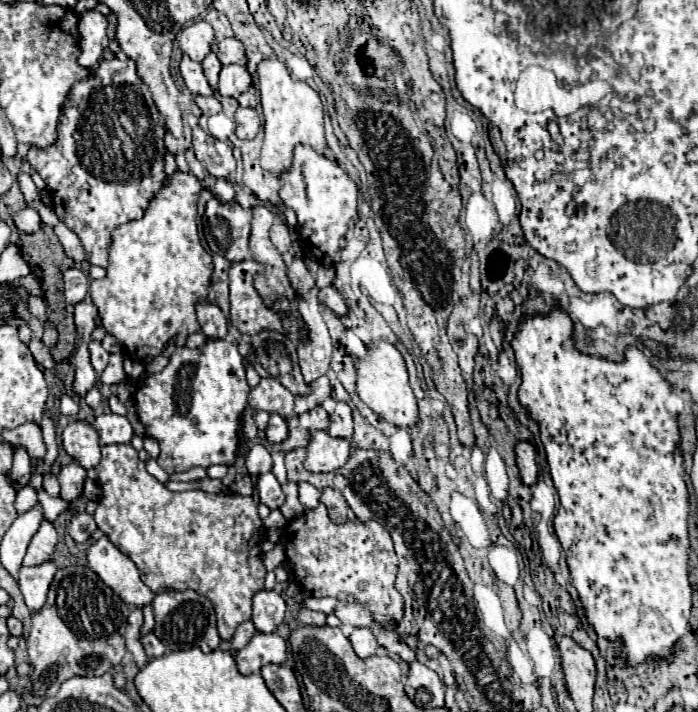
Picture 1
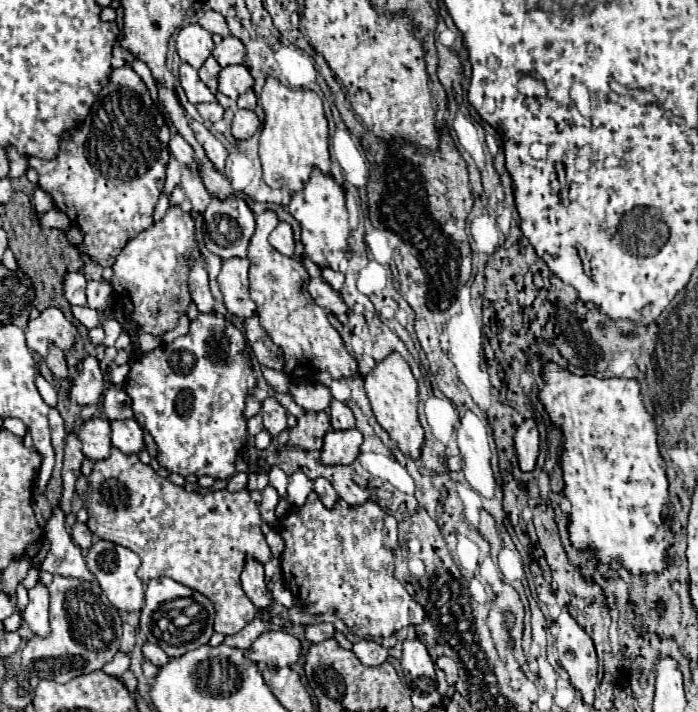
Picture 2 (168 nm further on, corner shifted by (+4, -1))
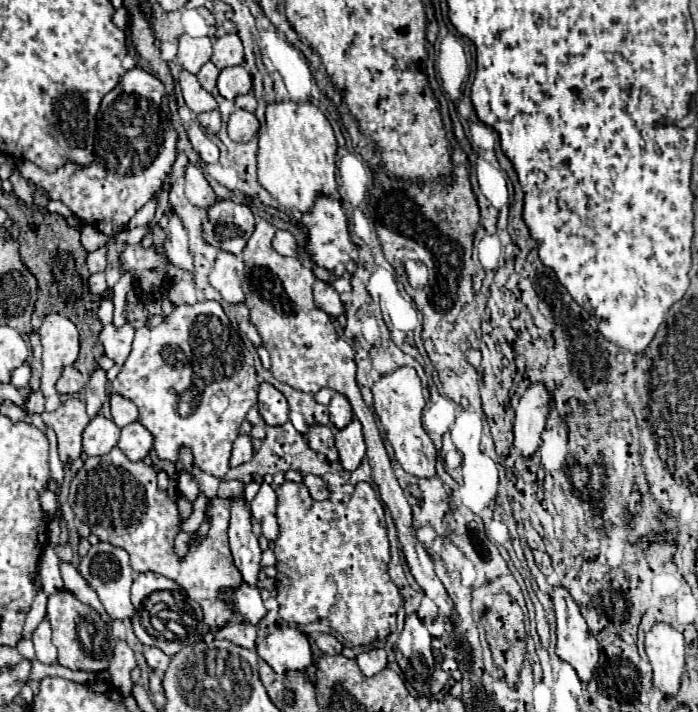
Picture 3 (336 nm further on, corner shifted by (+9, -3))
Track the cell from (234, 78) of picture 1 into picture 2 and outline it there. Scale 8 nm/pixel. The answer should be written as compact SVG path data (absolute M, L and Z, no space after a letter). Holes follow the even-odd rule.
M228 65L220 71L220 85L218 91L224 93L230 99L238 99L238 95L242 95L244 91L252 89L254 79L250 75L250 71L244 65Z

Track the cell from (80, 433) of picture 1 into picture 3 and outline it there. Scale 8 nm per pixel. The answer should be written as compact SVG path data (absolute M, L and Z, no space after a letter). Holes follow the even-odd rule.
M97 415L83 431L83 451L89 457L107 455L117 445L117 439L119 439L117 425L111 419Z

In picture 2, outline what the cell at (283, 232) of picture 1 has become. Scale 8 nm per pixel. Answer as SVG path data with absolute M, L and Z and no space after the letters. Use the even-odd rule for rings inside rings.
M280 223L272 235L270 235L270 245L278 249L282 255L294 255L294 233L288 223Z

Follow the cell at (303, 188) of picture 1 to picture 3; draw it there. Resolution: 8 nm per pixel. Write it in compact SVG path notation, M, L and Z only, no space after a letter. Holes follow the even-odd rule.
M319 195L315 205L311 207L311 211L303 213L301 223L307 227L305 253L309 255L309 259L315 265L319 265L319 267L331 271L333 275L341 277L347 271L347 263L351 261L351 251L355 249L355 245L351 243L351 237L349 237L347 217L345 217L345 211L341 209L341 203L329 195Z

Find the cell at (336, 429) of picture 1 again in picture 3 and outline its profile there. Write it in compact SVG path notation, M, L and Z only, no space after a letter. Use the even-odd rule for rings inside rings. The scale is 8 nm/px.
M335 393L331 403L329 403L329 413L331 413L331 423L337 429L343 429L345 425L349 425L353 421L353 411L351 405L347 401L347 397L343 397L341 393Z

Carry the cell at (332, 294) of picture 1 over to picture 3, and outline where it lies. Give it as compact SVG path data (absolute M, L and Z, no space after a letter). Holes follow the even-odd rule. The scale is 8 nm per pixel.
M315 281L315 285L313 285L313 295L315 295L315 305L317 305L321 311L329 313L331 317L339 317L339 315L345 313L343 303L341 303L337 291L335 291L329 283Z

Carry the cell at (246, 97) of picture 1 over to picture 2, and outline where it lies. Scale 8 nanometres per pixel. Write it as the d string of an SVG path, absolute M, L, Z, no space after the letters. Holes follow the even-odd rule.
M248 89L244 95L238 97L238 107L248 109L248 111L254 111L256 109L256 95L253 89Z

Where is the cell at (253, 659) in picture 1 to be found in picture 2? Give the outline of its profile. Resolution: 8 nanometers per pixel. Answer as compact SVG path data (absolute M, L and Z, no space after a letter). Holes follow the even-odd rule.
M284 631L262 633L246 653L254 663L266 663L272 667L286 667L298 661L302 651L300 641Z

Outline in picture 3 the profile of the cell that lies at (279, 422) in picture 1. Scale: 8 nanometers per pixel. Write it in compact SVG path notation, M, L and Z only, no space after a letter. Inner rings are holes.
M261 383L259 387L259 403L257 409L267 425L285 425L289 419L289 405L281 391L277 391L269 383Z

